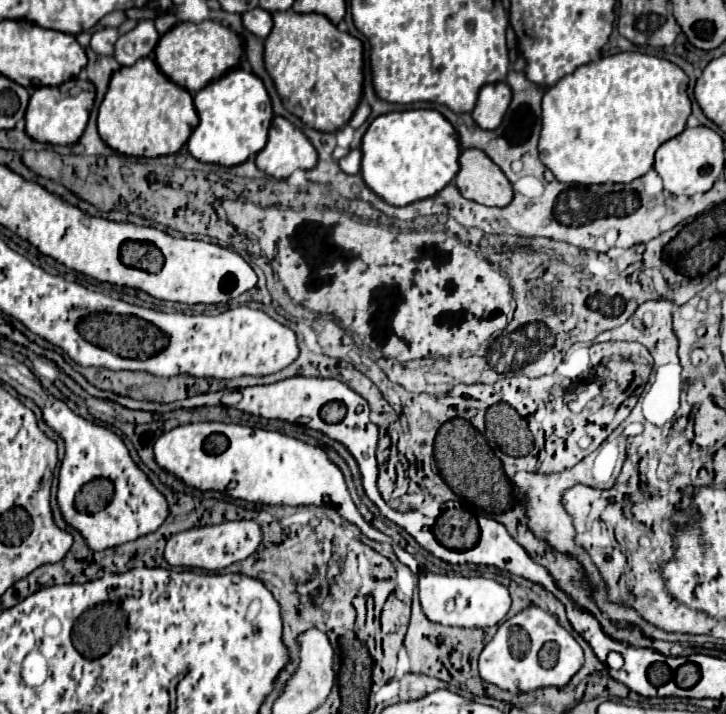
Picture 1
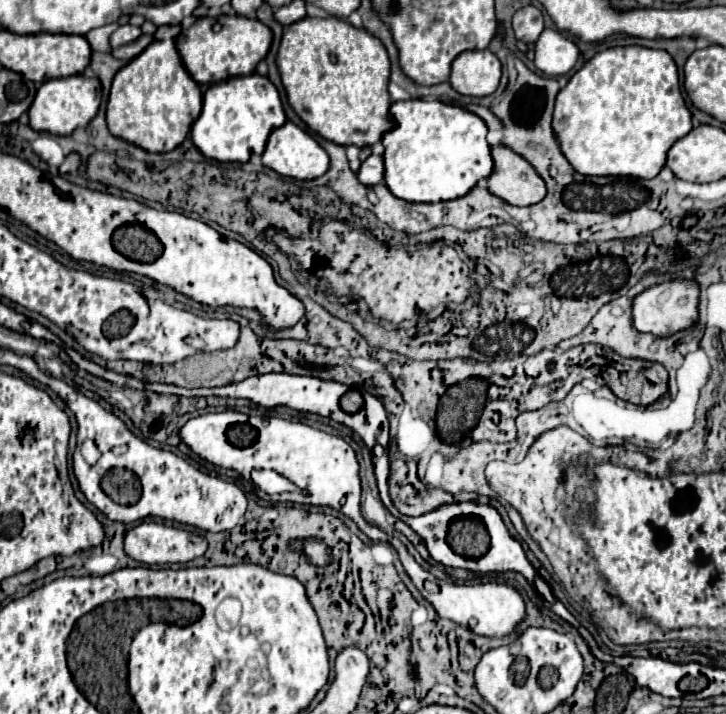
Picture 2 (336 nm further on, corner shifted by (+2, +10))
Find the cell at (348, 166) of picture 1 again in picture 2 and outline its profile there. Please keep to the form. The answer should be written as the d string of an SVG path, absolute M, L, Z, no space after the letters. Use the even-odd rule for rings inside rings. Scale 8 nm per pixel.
M370 154L360 170L358 170L358 180L364 184L364 186L376 186L384 176L384 162L382 162L382 156L376 156L376 154Z

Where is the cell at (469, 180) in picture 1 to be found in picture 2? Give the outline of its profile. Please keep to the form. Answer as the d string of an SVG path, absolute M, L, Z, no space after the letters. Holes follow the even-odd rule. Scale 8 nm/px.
M492 146L494 170L486 188L512 206L530 206L546 196L546 184L536 170L508 146Z

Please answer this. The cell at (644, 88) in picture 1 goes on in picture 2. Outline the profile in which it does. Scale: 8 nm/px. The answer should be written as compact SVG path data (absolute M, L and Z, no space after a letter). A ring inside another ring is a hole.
M618 46L598 52L590 58L558 92L554 118L554 134L560 150L576 172L584 176L634 176L654 178L666 164L668 148L692 130L690 110L680 92L678 68L666 50L644 46Z

